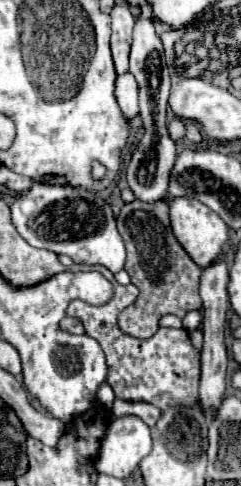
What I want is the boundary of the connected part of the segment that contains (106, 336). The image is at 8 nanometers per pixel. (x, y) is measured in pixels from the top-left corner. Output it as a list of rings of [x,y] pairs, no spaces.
[[[73,265],[73,271],[97,271],[111,281],[115,295],[107,305],[89,305],[85,301],[71,301],[67,307],[67,315],[77,317],[89,337],[97,339],[107,357],[107,383],[113,387],[119,399],[127,401],[147,401],[157,405],[159,409],[167,409],[169,405],[195,403],[199,389],[199,351],[189,341],[189,333],[185,329],[165,329],[161,327],[157,335],[147,341],[125,335],[117,325],[117,313],[121,313],[127,305],[135,301],[139,295],[135,285],[119,285],[113,275],[105,267],[87,267]]]

